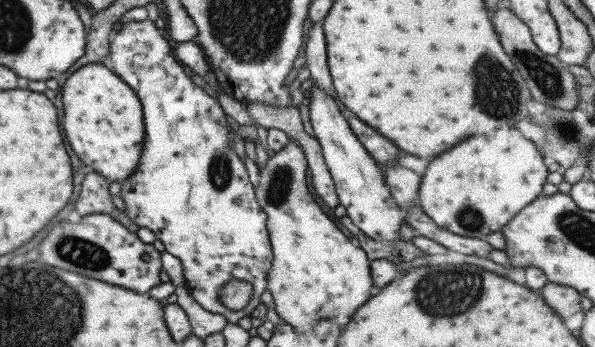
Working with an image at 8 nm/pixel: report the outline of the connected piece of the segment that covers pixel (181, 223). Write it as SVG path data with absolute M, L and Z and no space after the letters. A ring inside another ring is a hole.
M150 19L135 22L122 22L120 30L113 30L109 35L110 42L110 60L114 62L114 69L112 71L122 78L122 81L130 84L130 87L134 88L134 92L140 98L144 109L145 116L145 149L142 150L140 155L140 165L138 170L126 181L121 183L121 197L124 200L126 209L124 213L130 220L132 220L138 227L146 227L150 231L156 234L158 240L164 243L166 246L166 252L171 253L174 257L177 257L182 262L184 270L184 279L188 283L188 290L192 294L192 297L206 310L215 314L220 314L226 317L231 323L237 323L242 317L250 316L254 309L262 304L262 293L268 288L268 271L272 269L272 247L270 242L270 234L268 228L266 228L266 221L268 221L268 214L262 210L256 194L254 194L254 187L250 182L249 175L245 169L244 162L236 154L234 147L229 143L230 127L233 126L233 122L224 113L218 100L212 98L207 94L202 87L192 81L191 77L186 75L182 63L175 56L174 49L170 45L170 42L162 36L162 31L154 25L154 22ZM234 279L244 280L252 283L254 286L254 293L252 293L252 299L250 303L244 309L240 311L232 311L228 307L224 306L224 303L220 301L220 288L228 281Z

